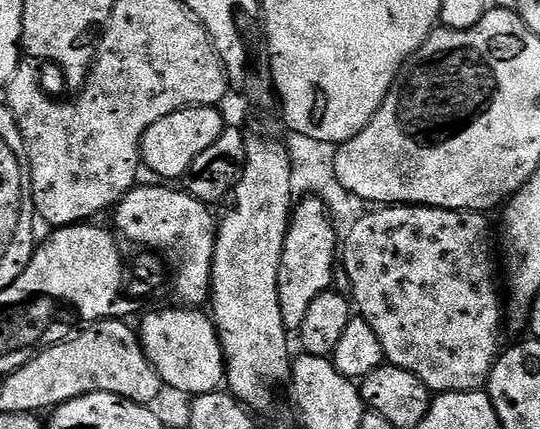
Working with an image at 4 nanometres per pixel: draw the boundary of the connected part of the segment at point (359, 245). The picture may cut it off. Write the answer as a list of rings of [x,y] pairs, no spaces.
[[[385,205],[380,209],[370,210],[362,214],[361,219],[349,231],[349,236],[343,239],[343,269],[347,277],[351,277],[351,299],[355,311],[360,318],[375,329],[379,337],[379,345],[383,345],[386,360],[399,369],[407,369],[423,385],[433,393],[448,393],[450,391],[480,391],[489,382],[491,369],[497,363],[497,356],[502,350],[501,327],[503,331],[503,291],[497,288],[499,271],[493,268],[493,247],[489,244],[489,223],[480,211],[445,211],[441,207],[419,207],[416,205]]]

